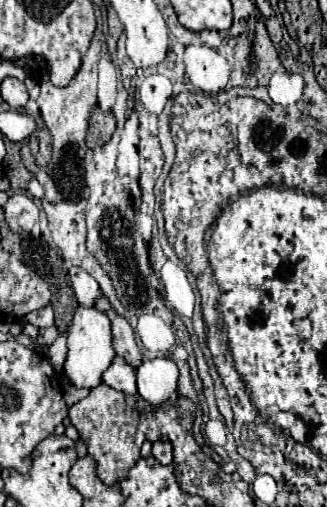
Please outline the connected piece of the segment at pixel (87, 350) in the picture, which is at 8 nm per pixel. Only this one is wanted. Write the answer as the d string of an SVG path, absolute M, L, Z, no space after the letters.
M79 306L73 316L73 324L67 336L67 358L65 358L65 374L77 388L95 388L101 384L103 372L111 366L115 358L113 350L113 334L111 334L111 320L105 312L97 308L83 308Z

